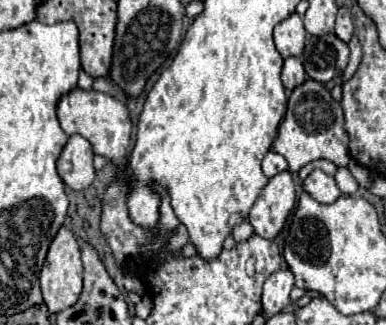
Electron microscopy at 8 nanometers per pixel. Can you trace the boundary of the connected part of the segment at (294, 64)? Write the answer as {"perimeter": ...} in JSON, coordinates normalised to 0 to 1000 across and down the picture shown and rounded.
{"perimeter":[[[764,172],[738,178],[733,215],[728,215],[728,252],[733,252],[733,265],[738,265],[744,277],[759,277],[764,265],[785,258],[790,240],[795,240],[795,234],[790,234],[790,215],[785,215],[780,185],[764,178]]]}

